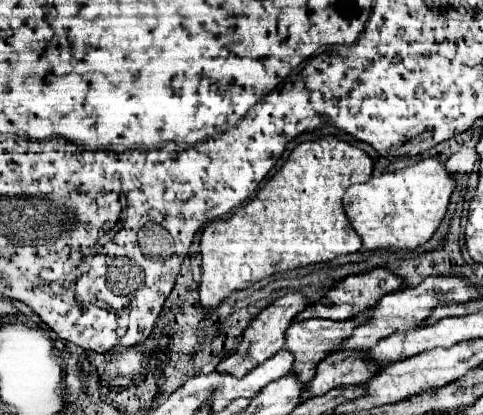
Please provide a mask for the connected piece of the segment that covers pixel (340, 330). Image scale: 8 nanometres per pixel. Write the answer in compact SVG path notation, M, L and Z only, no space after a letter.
M361 315L347 321L307 319L291 323L291 327L285 331L285 347L295 357L291 375L295 375L301 383L313 379L315 365L321 361L321 357L325 357L333 345L349 337L357 321L361 321Z

